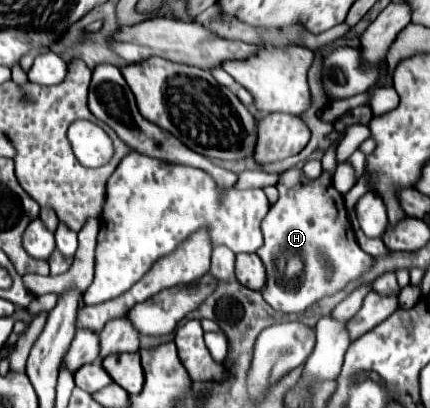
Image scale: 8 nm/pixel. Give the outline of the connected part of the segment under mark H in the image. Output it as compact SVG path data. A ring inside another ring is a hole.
M289 169L287 173L281 173L277 189L279 199L261 223L265 245L257 251L267 269L263 299L275 311L303 313L323 297L331 297L343 291L347 283L357 281L375 265L375 259L359 247L347 219L343 197L337 193L327 173L319 179L307 179L303 171ZM317 253L327 253L333 263L335 273L331 279L325 277Z

